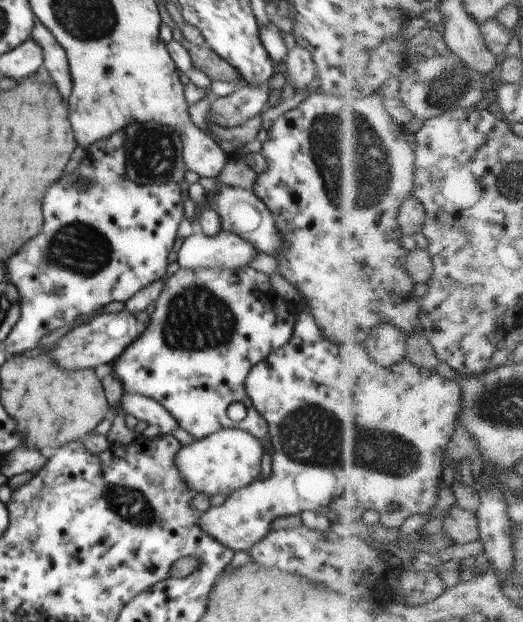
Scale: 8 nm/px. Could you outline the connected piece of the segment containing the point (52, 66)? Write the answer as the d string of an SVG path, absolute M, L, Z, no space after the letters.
M38 20L35 21L30 38L34 39L42 49L46 70L55 85L58 86L63 99L69 103L72 77L66 51L58 44L48 28Z

